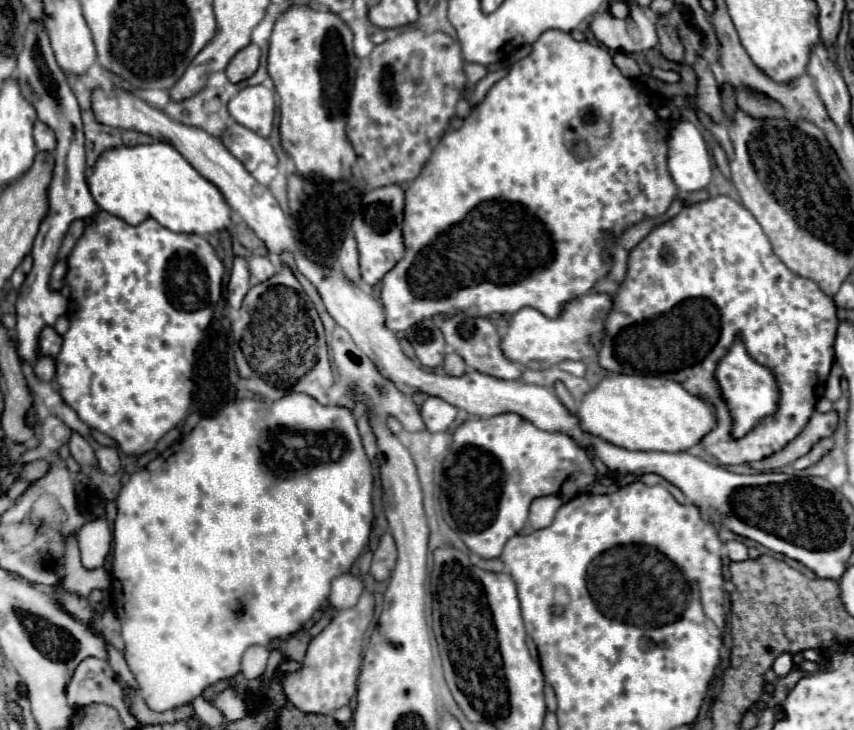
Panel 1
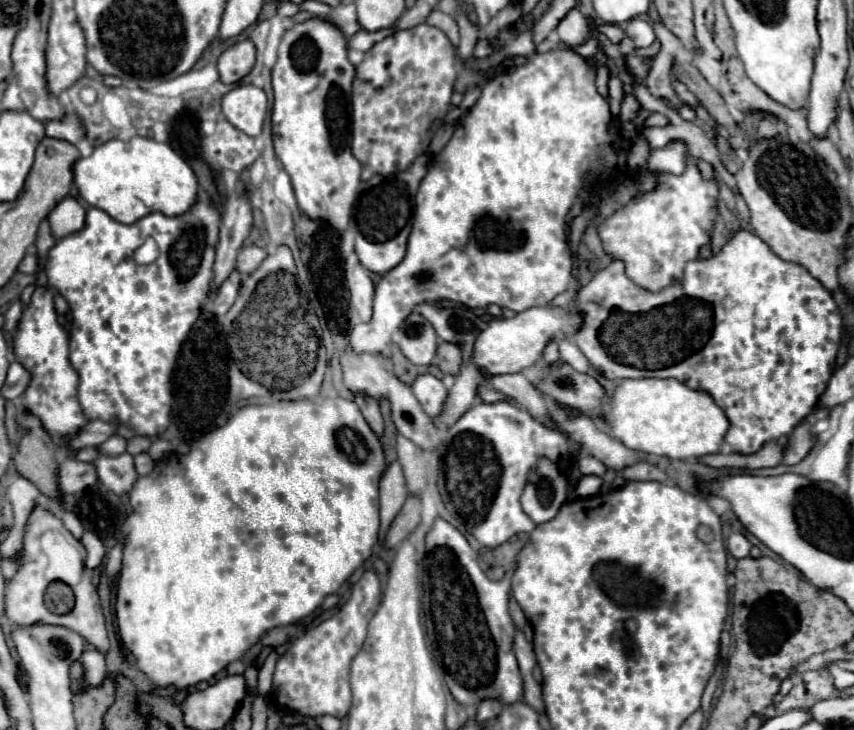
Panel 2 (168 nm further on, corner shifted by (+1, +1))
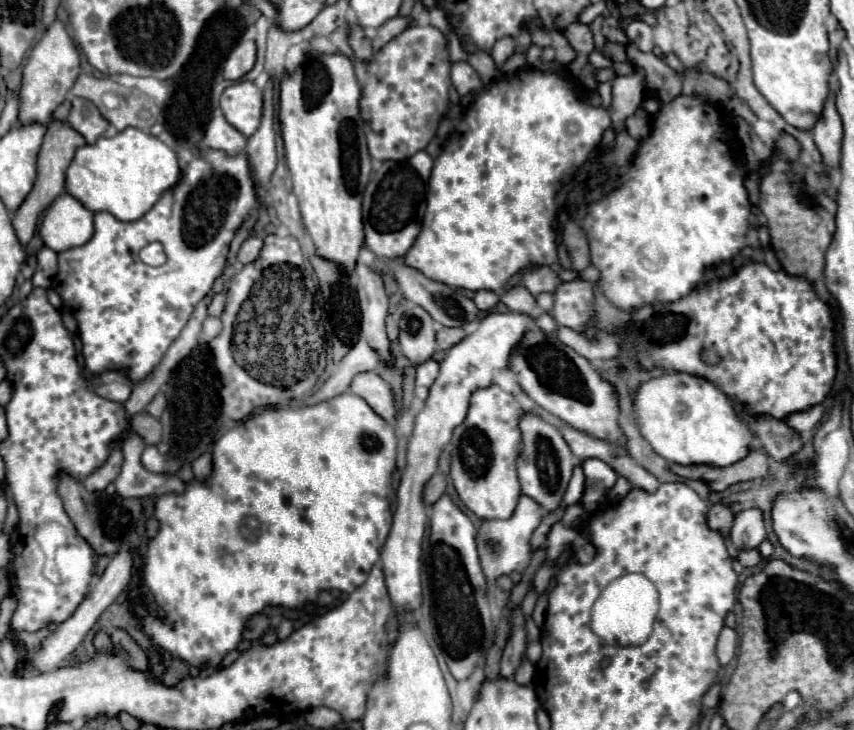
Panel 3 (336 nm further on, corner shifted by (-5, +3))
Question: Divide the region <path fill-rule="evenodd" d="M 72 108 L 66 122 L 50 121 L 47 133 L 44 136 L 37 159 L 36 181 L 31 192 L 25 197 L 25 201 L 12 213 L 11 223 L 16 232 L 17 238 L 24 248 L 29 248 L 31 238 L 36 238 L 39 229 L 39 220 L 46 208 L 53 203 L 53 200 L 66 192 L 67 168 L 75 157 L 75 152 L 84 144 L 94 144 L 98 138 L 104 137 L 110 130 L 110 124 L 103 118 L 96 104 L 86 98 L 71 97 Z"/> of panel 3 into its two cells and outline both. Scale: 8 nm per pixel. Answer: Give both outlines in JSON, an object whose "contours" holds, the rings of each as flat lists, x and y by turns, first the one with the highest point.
{"contours":[[[71,97,68,126,83,136,86,144,94,144,98,138,104,137,110,130,110,124,103,118,96,104,86,98]],[[50,121,47,133,44,136,40,152,37,159,36,181,32,186,31,192,25,197,25,201,12,213,11,223,16,232,17,238,24,248,29,248,31,238,36,238,39,229,39,220,43,216,46,208,53,203,53,200,66,192,66,173,67,168,75,157,75,152,82,148,86,140,75,129,68,126,68,123,61,121]]]}

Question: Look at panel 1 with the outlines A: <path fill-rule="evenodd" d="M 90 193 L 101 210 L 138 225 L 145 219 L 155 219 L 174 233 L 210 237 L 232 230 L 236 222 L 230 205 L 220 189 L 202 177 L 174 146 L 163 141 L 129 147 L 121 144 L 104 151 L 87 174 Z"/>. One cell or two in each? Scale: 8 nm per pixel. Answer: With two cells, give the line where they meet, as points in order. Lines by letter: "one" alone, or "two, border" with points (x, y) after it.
A: one

